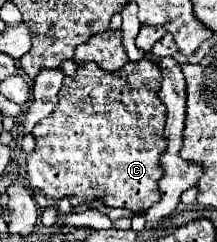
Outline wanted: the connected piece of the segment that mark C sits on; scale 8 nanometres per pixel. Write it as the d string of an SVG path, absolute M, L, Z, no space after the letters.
M150 59L126 63L114 73L102 71L96 63L80 65L76 77L64 79L56 109L32 129L32 135L36 137L36 151L28 155L30 185L42 191L46 197L72 197L72 205L80 205L82 201L90 199L102 201L108 207L144 213L158 203L162 197L158 189L158 179L162 179L160 153L166 151L166 105L158 99L160 83L162 73Z

